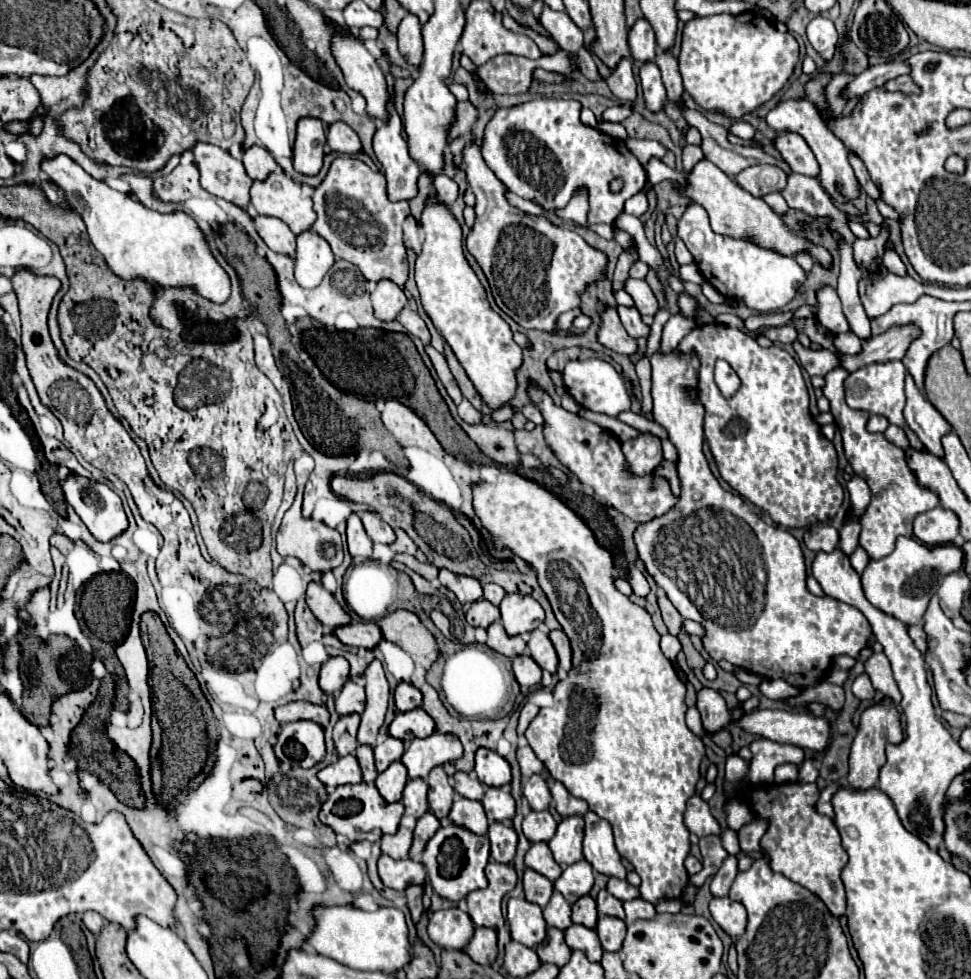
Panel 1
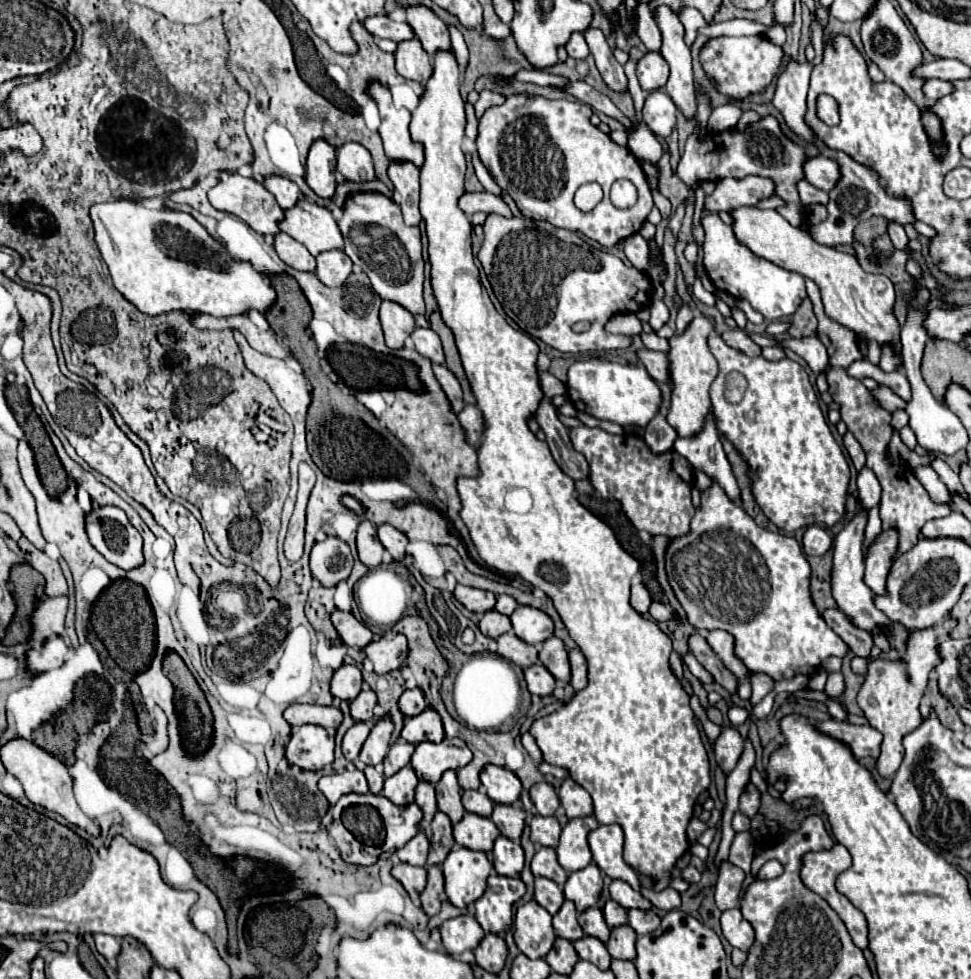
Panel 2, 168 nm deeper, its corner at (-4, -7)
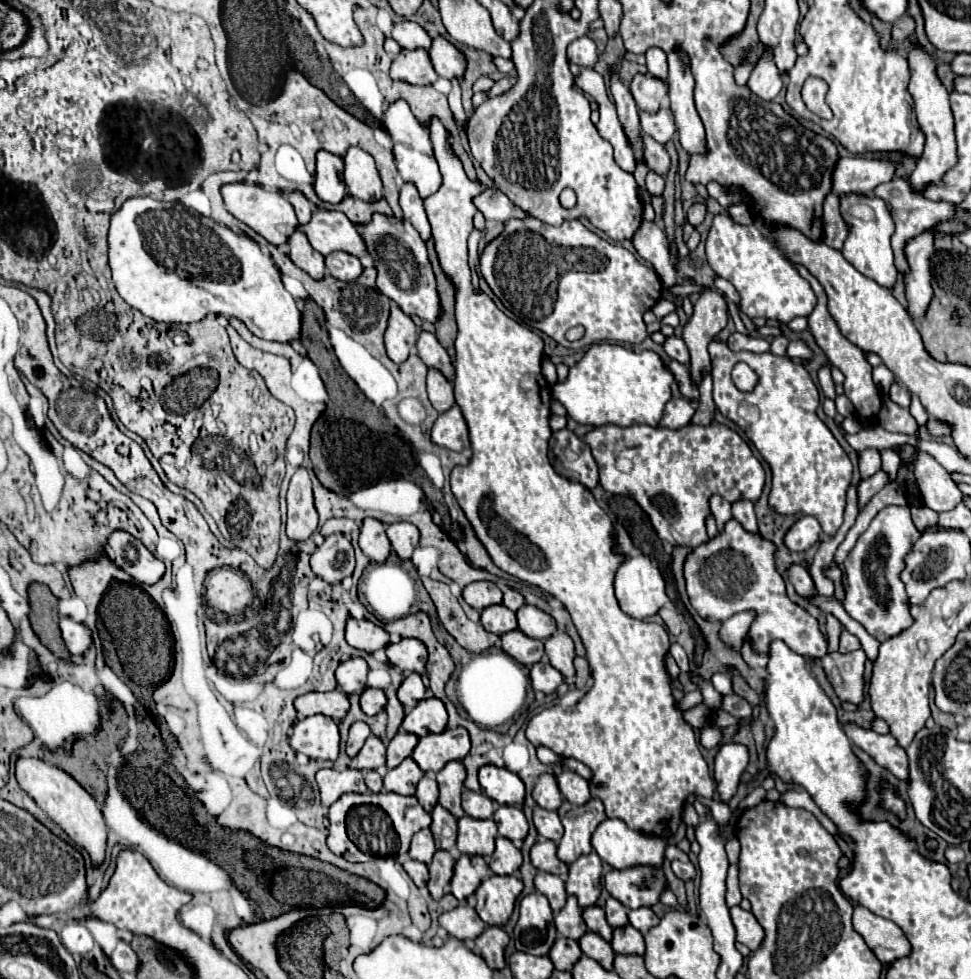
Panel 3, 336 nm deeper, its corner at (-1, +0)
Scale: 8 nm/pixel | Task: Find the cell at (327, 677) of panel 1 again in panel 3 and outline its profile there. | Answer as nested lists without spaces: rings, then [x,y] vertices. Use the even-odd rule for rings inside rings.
[[[351,658],[347,662],[341,662],[335,676],[337,676],[339,686],[347,694],[353,694],[353,692],[363,692],[365,690],[367,672],[369,672],[369,666],[363,658]]]

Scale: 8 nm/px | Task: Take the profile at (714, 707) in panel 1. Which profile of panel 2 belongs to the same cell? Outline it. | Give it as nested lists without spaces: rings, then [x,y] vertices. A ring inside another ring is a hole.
[[[722,725],[722,731],[718,735],[718,739],[714,741],[714,755],[718,765],[730,773],[742,753],[744,747],[744,739],[740,737],[740,733],[732,727],[732,725]]]

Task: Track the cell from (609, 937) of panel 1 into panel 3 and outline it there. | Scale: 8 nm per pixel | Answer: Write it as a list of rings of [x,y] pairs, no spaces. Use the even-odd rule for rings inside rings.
[[[623,926],[613,930],[611,946],[615,954],[645,954],[645,940],[639,930],[633,930],[633,926]]]

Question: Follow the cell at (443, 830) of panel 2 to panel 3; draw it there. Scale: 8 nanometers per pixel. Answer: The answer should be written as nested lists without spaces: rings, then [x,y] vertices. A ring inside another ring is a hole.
[[[441,804],[433,808],[431,818],[433,818],[431,832],[435,836],[437,850],[453,850],[457,840],[457,818],[449,814],[449,810],[445,810]]]

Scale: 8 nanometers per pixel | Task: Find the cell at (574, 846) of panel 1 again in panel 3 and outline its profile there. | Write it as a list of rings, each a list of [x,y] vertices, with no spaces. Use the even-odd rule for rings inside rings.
[[[591,798],[587,804],[583,806],[575,806],[571,808],[563,818],[563,826],[565,826],[565,834],[561,838],[561,842],[557,844],[557,856],[565,862],[571,864],[575,862],[579,856],[589,854],[591,848],[591,836],[595,832],[595,828],[605,820],[605,808],[603,802],[599,798]]]

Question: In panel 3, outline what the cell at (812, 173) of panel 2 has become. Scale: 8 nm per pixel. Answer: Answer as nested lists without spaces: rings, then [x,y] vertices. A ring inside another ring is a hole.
[[[841,158],[837,162],[835,174],[833,174],[833,190],[835,194],[847,194],[847,192],[871,192],[881,182],[889,182],[895,178],[895,164],[883,158]]]

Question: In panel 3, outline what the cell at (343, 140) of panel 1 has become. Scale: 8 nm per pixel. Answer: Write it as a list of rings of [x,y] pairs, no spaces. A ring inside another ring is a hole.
[[[349,148],[343,162],[345,162],[347,192],[353,198],[365,202],[375,202],[383,198],[383,184],[371,154],[363,152],[361,148]]]

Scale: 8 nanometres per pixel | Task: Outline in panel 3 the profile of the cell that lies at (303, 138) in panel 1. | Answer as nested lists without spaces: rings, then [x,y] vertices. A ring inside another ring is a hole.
[[[321,150],[317,154],[317,174],[315,174],[315,192],[323,202],[339,204],[349,194],[345,190],[345,182],[341,182],[343,160],[335,154]]]

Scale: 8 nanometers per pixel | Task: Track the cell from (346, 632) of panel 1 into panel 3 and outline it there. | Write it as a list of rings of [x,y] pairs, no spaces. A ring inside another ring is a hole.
[[[403,638],[401,642],[387,646],[387,656],[389,656],[389,662],[401,670],[425,674],[427,650],[421,640]]]

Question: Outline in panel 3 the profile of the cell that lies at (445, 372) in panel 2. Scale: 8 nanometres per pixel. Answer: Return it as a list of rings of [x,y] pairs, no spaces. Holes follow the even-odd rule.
[[[429,368],[427,374],[427,392],[429,392],[429,400],[433,404],[433,408],[437,412],[445,412],[453,406],[455,398],[453,398],[453,384],[435,368]]]

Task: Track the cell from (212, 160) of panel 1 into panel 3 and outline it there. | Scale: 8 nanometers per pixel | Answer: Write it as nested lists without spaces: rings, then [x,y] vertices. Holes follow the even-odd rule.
[[[231,184],[231,186],[223,186],[221,194],[223,194],[227,210],[235,218],[239,218],[247,226],[251,226],[255,232],[259,232],[273,246],[287,244],[289,234],[293,234],[299,228],[299,220],[295,216],[295,210],[281,192],[269,192],[261,186],[251,186],[251,184]]]

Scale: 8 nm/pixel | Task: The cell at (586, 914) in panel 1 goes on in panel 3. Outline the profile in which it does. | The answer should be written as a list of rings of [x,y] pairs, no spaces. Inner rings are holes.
[[[589,906],[583,910],[583,920],[587,924],[587,928],[599,936],[603,936],[607,942],[611,942],[611,926],[605,918],[605,910],[599,906]]]

